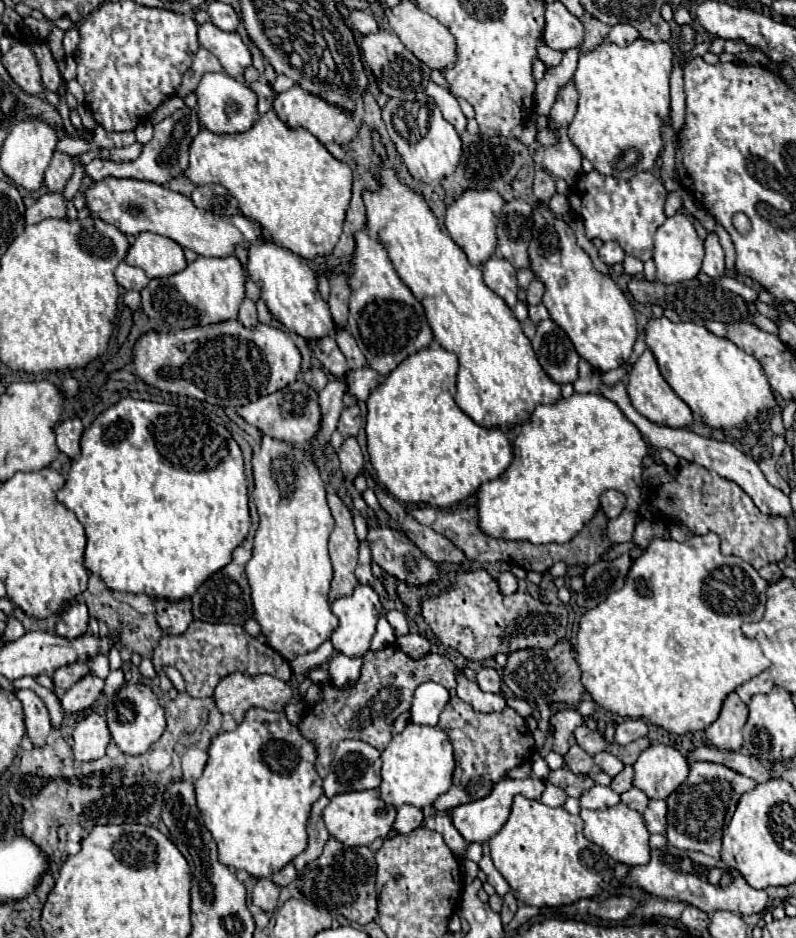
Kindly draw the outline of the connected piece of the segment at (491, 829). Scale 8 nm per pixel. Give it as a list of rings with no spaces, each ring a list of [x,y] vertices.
[[[531,777],[531,779],[523,779],[523,781],[517,781],[517,779],[505,779],[505,781],[499,781],[493,791],[485,797],[485,799],[479,799],[479,801],[473,801],[473,803],[467,803],[467,805],[459,805],[455,809],[449,811],[449,817],[455,825],[455,829],[469,841],[469,843],[485,843],[489,841],[495,833],[499,833],[499,829],[505,825],[507,817],[509,817],[509,811],[511,811],[511,799],[515,795],[525,795],[527,799],[539,799],[541,793],[545,789],[545,783],[539,781],[537,777]]]

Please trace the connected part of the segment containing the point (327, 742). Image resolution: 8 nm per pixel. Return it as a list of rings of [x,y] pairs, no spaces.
[[[389,645],[381,651],[367,651],[363,657],[363,669],[357,685],[349,691],[337,689],[333,685],[323,687],[323,703],[311,707],[305,719],[299,723],[299,731],[307,741],[315,745],[317,761],[315,769],[321,777],[329,771],[337,743],[343,739],[363,739],[375,749],[383,751],[391,741],[391,723],[405,711],[411,709],[413,691],[425,681],[437,681],[445,689],[457,687],[457,667],[445,657],[429,653],[423,659],[407,657],[399,647]]]

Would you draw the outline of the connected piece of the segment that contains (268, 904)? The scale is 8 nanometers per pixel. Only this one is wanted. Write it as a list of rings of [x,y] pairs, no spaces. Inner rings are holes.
[[[267,877],[267,879],[259,879],[253,895],[251,895],[253,905],[261,907],[267,915],[273,915],[273,911],[277,909],[277,901],[279,901],[279,887]]]

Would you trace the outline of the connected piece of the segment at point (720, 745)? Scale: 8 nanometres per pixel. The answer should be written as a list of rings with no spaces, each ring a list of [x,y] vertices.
[[[729,693],[723,701],[717,721],[705,729],[705,737],[717,749],[737,751],[743,745],[741,731],[745,721],[747,721],[747,705],[737,697],[737,693]]]

